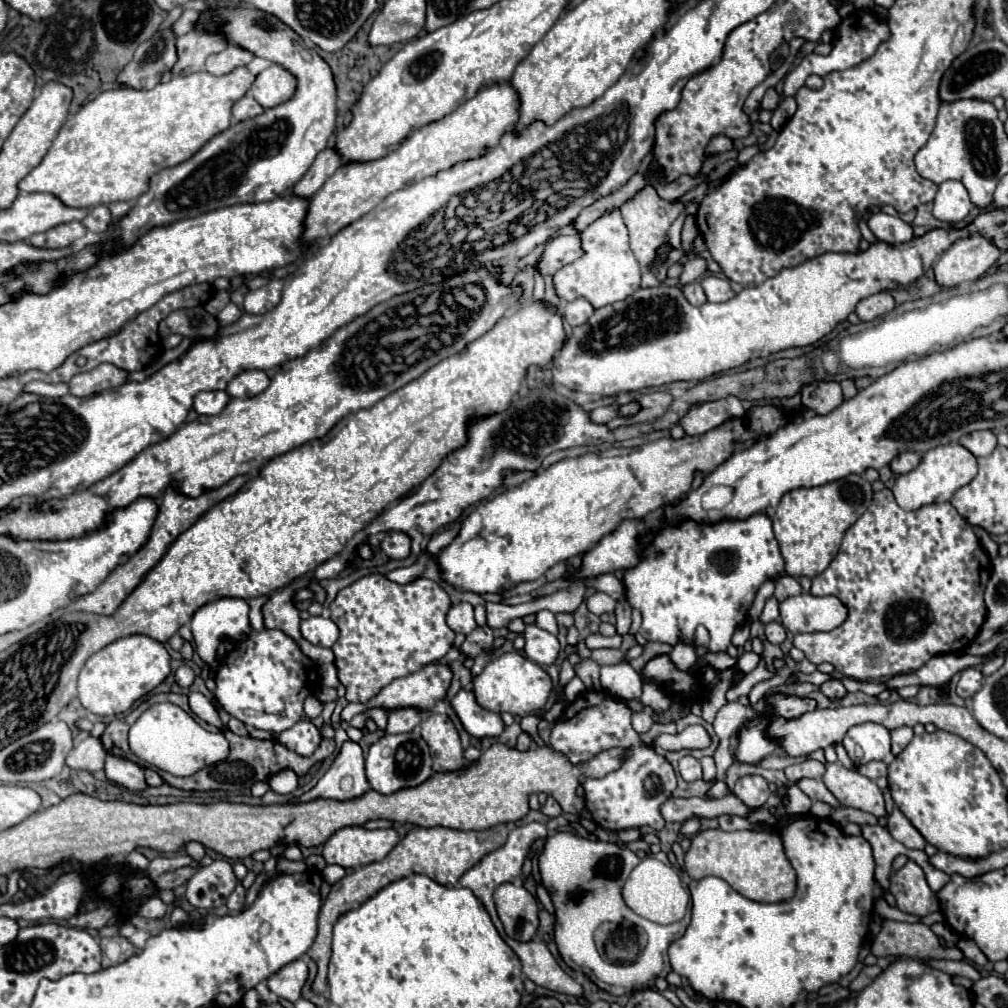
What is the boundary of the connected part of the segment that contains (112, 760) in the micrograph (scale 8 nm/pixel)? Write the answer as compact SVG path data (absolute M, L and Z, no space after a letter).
M108 755L104 763L104 771L110 781L126 787L128 791L144 791L148 787L144 781L144 769L128 759Z

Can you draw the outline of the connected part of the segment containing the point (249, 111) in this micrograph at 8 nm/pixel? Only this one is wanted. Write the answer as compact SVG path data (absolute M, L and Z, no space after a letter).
M244 95L242 99L238 99L232 107L232 117L234 121L244 121L244 119L252 119L256 115L264 113L264 109L254 101L254 97L250 95Z

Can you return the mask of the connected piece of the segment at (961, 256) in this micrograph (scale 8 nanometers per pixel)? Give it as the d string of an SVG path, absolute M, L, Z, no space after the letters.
M970 235L954 241L940 261L934 265L936 281L940 285L960 285L976 281L984 275L1002 255L1002 251L984 235Z

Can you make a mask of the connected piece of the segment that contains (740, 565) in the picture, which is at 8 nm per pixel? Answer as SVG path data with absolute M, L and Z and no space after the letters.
M756 513L746 521L720 521L718 525L678 525L678 529L662 529L654 537L654 545L642 553L642 561L634 569L624 571L626 599L632 609L642 613L640 635L646 641L658 643L692 643L694 631L698 625L704 625L710 631L708 651L720 653L726 651L730 639L738 625L748 617L748 609L756 597L758 587L784 573L784 559L778 549L778 541L772 533L772 521L764 513Z

